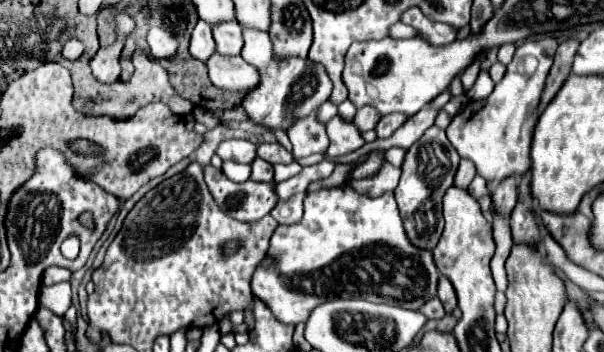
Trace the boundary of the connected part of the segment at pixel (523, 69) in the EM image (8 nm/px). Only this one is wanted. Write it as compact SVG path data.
M554 37L524 39L518 43L512 63L506 67L506 75L494 85L490 97L470 101L462 113L458 113L446 129L450 143L456 147L462 159L470 159L476 165L480 177L488 183L500 185L504 177L522 179L530 171L530 143L532 131L540 117L540 97L546 85L546 77L552 69L558 41Z

